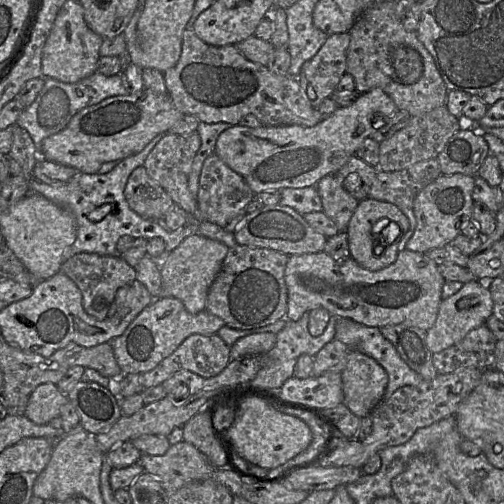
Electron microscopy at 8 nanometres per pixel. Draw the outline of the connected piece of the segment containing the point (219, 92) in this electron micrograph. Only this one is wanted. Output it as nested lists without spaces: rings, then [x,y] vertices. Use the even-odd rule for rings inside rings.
[[[184,30],[181,56],[174,67],[163,73],[163,77],[174,106],[183,115],[193,115],[203,123],[224,122],[233,126],[248,114],[253,114],[263,126],[312,127],[322,120],[319,112],[302,95],[296,77],[276,74],[267,66],[247,60],[235,45],[211,46],[199,39],[192,30]]]

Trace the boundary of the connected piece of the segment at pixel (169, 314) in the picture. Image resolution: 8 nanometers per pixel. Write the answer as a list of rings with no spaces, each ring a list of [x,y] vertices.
[[[157,298],[132,321],[120,337],[111,341],[111,345],[123,374],[142,374],[154,369],[189,336],[217,334],[224,326],[225,322],[221,318],[206,310],[191,314],[177,298]]]

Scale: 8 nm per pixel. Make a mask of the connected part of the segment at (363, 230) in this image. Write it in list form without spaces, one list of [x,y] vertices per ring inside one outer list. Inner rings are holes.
[[[367,197],[359,201],[345,231],[347,234],[350,257],[365,269],[370,271],[382,270],[395,262],[399,253],[400,242],[408,230],[409,221],[398,207],[389,202]],[[380,219],[389,219],[391,222],[395,222],[400,227],[401,236],[393,243],[384,245],[384,250],[379,254],[378,250],[375,249],[373,245],[374,240],[377,240],[379,235],[383,234],[384,226],[382,222],[379,227],[377,225]],[[378,229],[382,232],[379,233]]]

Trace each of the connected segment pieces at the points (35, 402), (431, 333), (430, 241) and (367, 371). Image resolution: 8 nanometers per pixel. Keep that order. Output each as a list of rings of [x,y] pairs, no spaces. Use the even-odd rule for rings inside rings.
[[[39,385],[29,396],[24,416],[37,425],[46,425],[59,417],[60,409],[67,401],[67,395],[62,393],[57,385]]]
[[[478,279],[464,283],[462,288],[441,301],[434,325],[426,331],[426,345],[434,353],[441,352],[460,342],[471,330],[484,325],[493,314],[493,300],[490,291]]]
[[[460,173],[440,175],[425,186],[415,197],[413,213],[416,219],[416,228],[408,240],[405,249],[426,253],[429,250],[449,244],[472,219],[475,176]]]
[[[350,349],[341,371],[343,404],[363,418],[383,399],[388,383],[386,371],[373,358]]]

